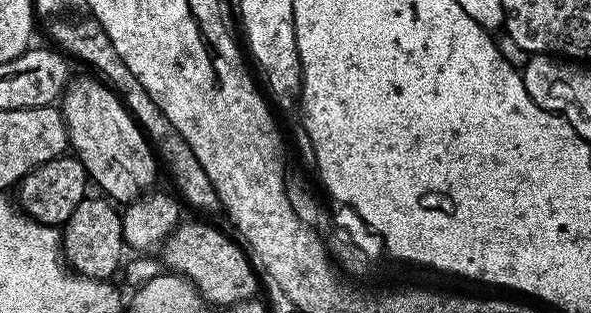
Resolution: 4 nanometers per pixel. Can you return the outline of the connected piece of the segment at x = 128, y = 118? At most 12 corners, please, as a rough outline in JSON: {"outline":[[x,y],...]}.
{"outline":[[71,80],[69,148],[111,202],[153,186],[159,162],[109,84]]}

